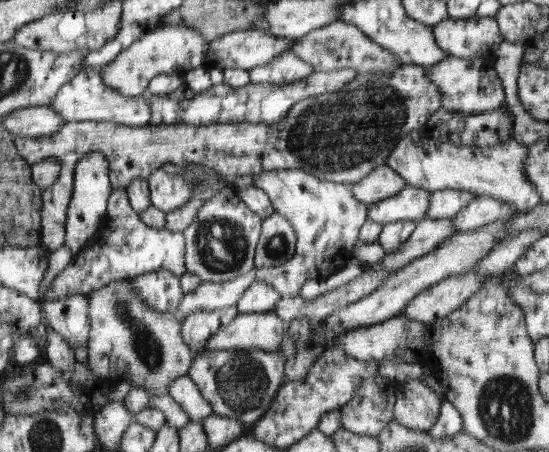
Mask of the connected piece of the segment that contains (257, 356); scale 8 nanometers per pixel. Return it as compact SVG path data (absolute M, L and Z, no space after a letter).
M204 349L194 354L194 363L191 364L188 376L211 402L214 413L238 418L245 426L255 424L266 410L271 409L278 388L286 380L285 365L286 357L279 350L265 352L258 349Z

